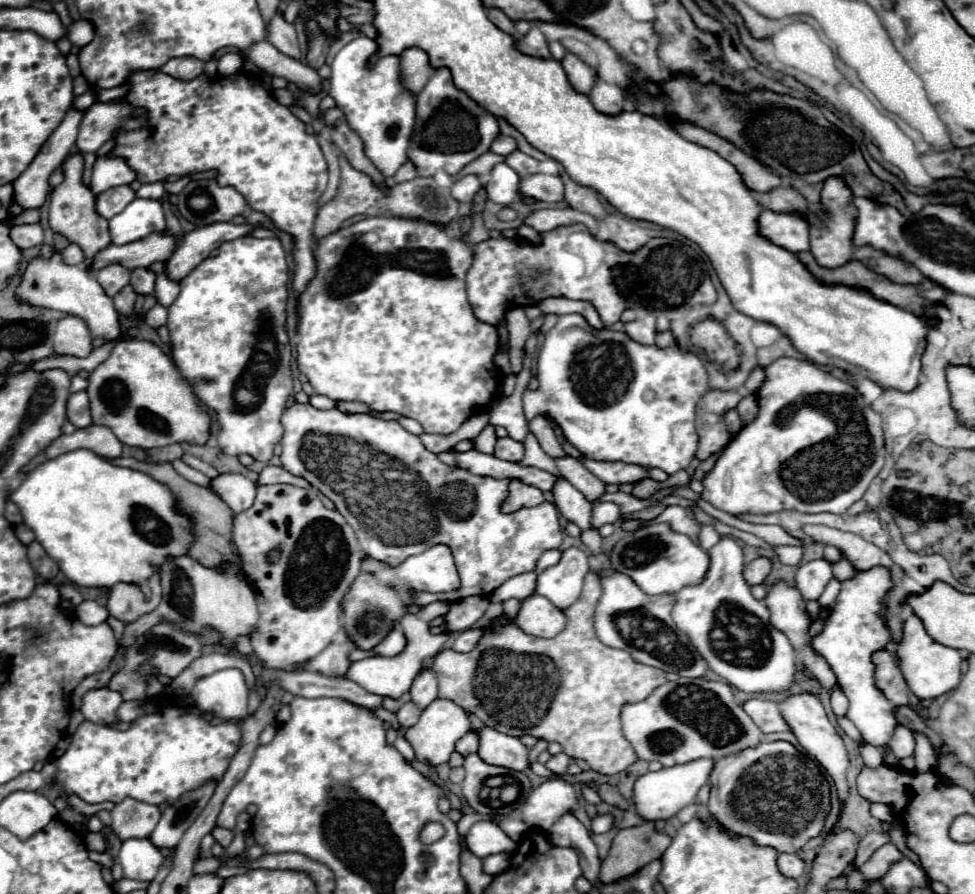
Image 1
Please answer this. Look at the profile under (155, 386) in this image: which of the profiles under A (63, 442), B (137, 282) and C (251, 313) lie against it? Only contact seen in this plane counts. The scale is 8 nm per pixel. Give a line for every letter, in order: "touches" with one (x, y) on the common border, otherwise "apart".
A: touches (111, 431)
B: apart
C: touches (191, 386)

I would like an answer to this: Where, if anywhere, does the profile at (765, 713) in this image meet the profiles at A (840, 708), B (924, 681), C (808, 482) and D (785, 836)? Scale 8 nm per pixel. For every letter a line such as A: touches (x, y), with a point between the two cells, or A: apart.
A: apart
B: apart
C: apart
D: touches (787, 741)

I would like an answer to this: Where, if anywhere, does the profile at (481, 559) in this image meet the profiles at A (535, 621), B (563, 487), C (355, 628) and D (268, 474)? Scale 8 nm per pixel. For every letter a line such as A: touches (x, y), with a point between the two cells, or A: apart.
A: apart
B: touches (557, 509)
C: touches (419, 553)
D: touches (295, 474)

